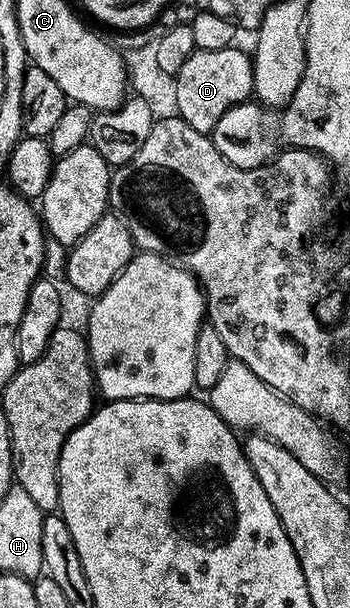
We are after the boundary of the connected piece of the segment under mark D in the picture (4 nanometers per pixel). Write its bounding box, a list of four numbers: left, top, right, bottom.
[174,45,255,133]

